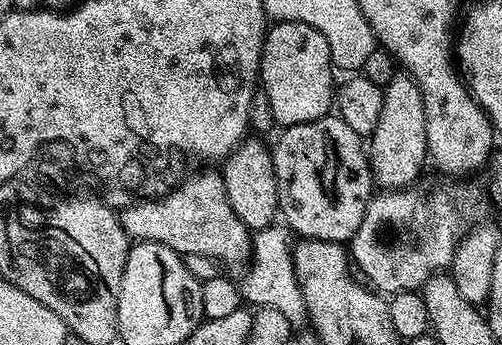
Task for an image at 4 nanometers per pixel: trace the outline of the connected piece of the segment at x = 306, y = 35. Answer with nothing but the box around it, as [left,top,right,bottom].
[260,21,335,127]

